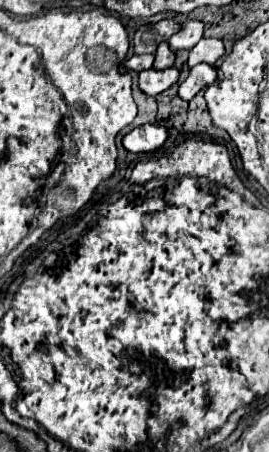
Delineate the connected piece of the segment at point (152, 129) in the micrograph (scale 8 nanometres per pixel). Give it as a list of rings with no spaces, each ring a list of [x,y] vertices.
[[[146,123],[136,129],[132,129],[128,135],[124,135],[122,143],[132,153],[150,153],[160,149],[170,135],[170,129],[156,123]]]

